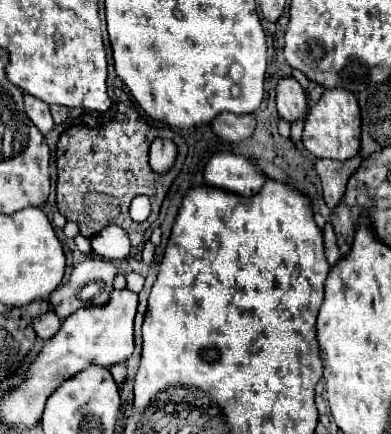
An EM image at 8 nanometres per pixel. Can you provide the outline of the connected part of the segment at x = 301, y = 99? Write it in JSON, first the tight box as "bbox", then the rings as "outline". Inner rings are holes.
{"bbox":[276,76,308,122],"outline":[[[284,76],[278,80],[278,84],[276,84],[276,106],[278,106],[278,114],[288,122],[294,122],[296,118],[306,116],[306,112],[308,112],[306,94],[304,94],[304,90],[296,78]]]}

